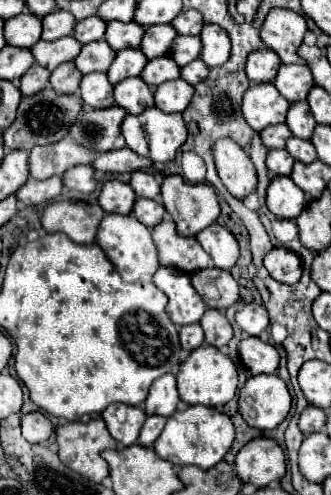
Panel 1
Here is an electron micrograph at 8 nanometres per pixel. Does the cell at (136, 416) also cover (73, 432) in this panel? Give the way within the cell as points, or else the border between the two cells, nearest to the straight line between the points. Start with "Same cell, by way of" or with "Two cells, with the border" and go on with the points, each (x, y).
Two cells, with the border (103, 419), (108, 426), (110, 435), (119, 443), (120, 447)

